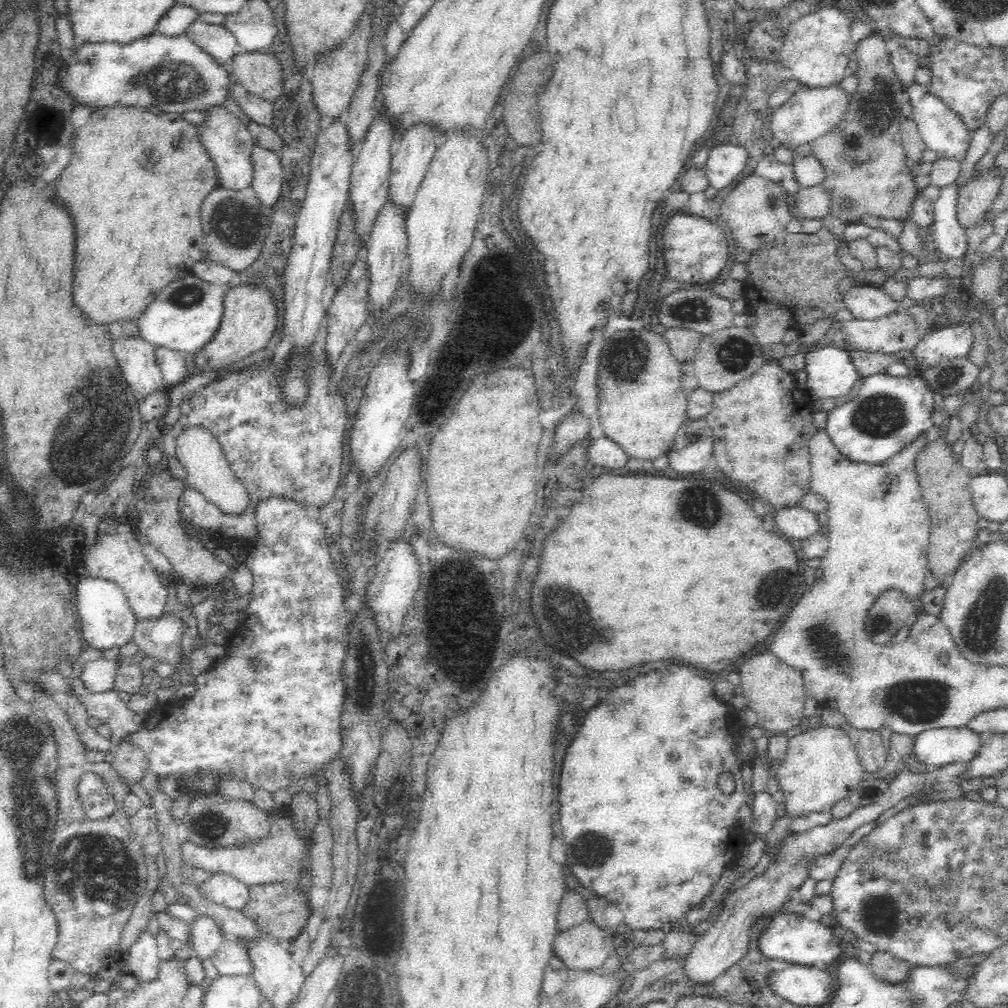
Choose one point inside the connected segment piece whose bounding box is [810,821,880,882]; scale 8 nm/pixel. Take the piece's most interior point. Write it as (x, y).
(827, 867)

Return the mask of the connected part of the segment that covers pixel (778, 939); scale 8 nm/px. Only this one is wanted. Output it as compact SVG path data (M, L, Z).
M783 912L775 914L768 930L762 932L758 945L767 958L780 958L780 960L788 960L792 964L806 964L809 967L814 967L814 964L820 964L820 962L824 962L824 964L839 962L838 958L845 949L842 938L836 937L828 926L814 921L810 914Z

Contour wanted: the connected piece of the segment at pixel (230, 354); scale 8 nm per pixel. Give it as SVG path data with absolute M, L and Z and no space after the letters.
M240 283L234 286L225 294L220 328L215 337L194 354L194 366L197 369L226 369L249 354L263 351L270 340L277 338L279 315L277 299L268 283Z

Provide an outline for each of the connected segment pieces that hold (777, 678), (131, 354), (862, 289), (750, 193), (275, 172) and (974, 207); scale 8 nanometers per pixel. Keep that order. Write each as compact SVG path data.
M760 654L742 664L740 677L746 707L756 713L758 726L765 731L781 733L800 725L804 718L804 701L807 693L803 677L798 670L787 666L772 654Z
M122 334L113 344L114 355L124 371L126 381L141 398L166 386L156 362L156 350L157 346L146 341L142 335Z
M845 285L842 306L856 319L877 320L902 312L899 302L893 300L882 288L873 285Z
M744 174L740 179L740 184L732 186L728 192L722 196L726 200L722 200L722 210L720 210L720 218L718 222L726 222L730 228L746 228L752 234L770 234L776 228L780 233L785 235L785 228L792 220L790 210L788 208L788 200L786 200L787 192L780 185L774 183L755 174Z
M255 144L252 160L255 176L251 186L254 187L261 207L271 210L280 199L285 178L280 154Z
M992 172L982 174L980 178L971 180L960 189L957 199L957 218L962 230L976 224L1000 194L1004 174Z

